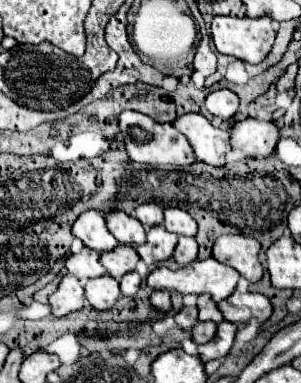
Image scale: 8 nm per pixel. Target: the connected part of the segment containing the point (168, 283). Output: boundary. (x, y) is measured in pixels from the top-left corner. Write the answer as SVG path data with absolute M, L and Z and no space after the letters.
M208 257L204 261L194 261L184 269L172 271L168 267L154 269L146 283L152 289L168 289L178 293L208 293L214 301L222 301L232 295L240 275L230 265Z

